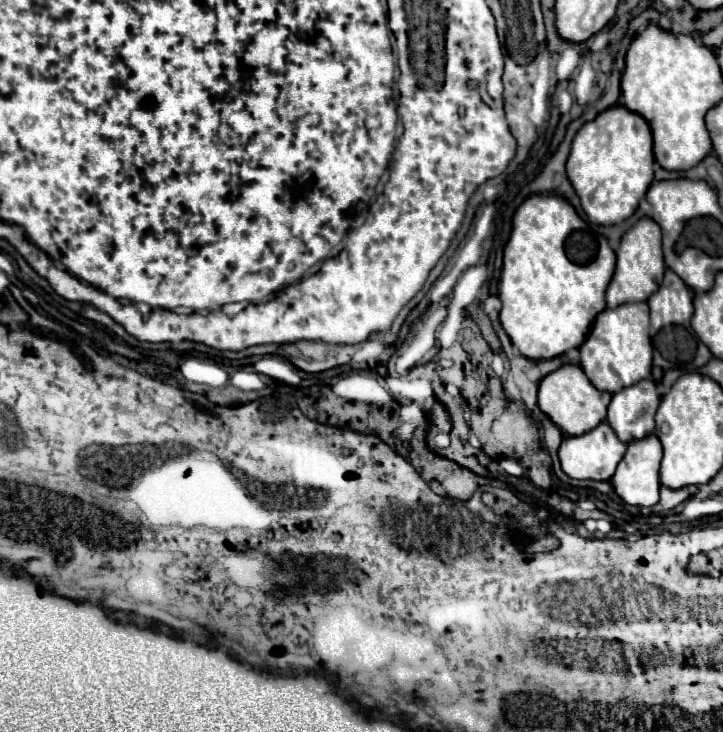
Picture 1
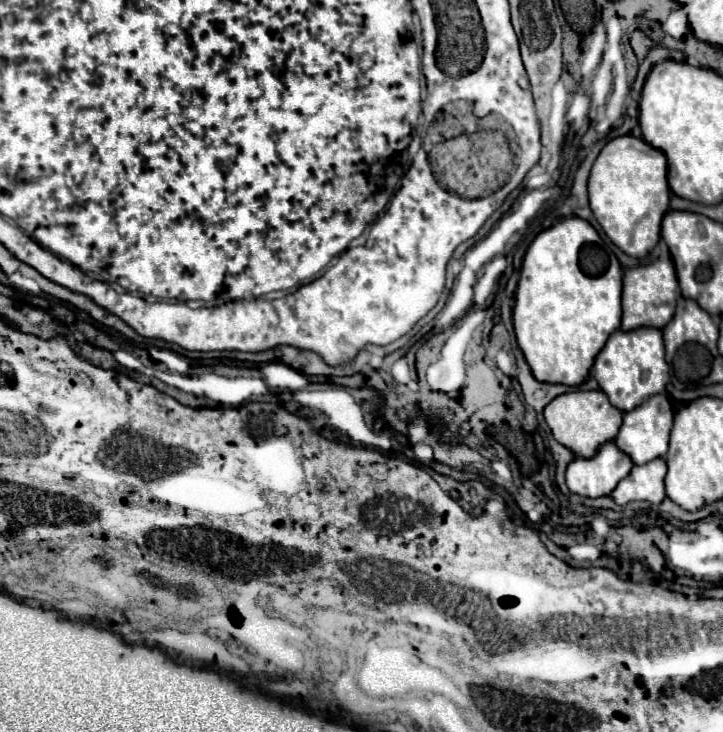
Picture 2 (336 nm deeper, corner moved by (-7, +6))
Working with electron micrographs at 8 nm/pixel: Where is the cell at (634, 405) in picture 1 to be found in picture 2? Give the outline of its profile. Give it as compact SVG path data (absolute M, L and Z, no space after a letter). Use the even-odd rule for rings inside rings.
M655 394L641 406L623 414L623 426L615 438L617 448L631 456L635 464L647 464L647 460L663 458L669 446L669 432L673 426L673 406L665 394Z

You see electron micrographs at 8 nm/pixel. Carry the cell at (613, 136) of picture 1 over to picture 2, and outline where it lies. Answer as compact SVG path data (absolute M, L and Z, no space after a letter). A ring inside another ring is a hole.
M635 136L611 140L597 156L589 176L591 210L609 240L631 258L645 258L659 242L661 220L669 212L667 158Z

